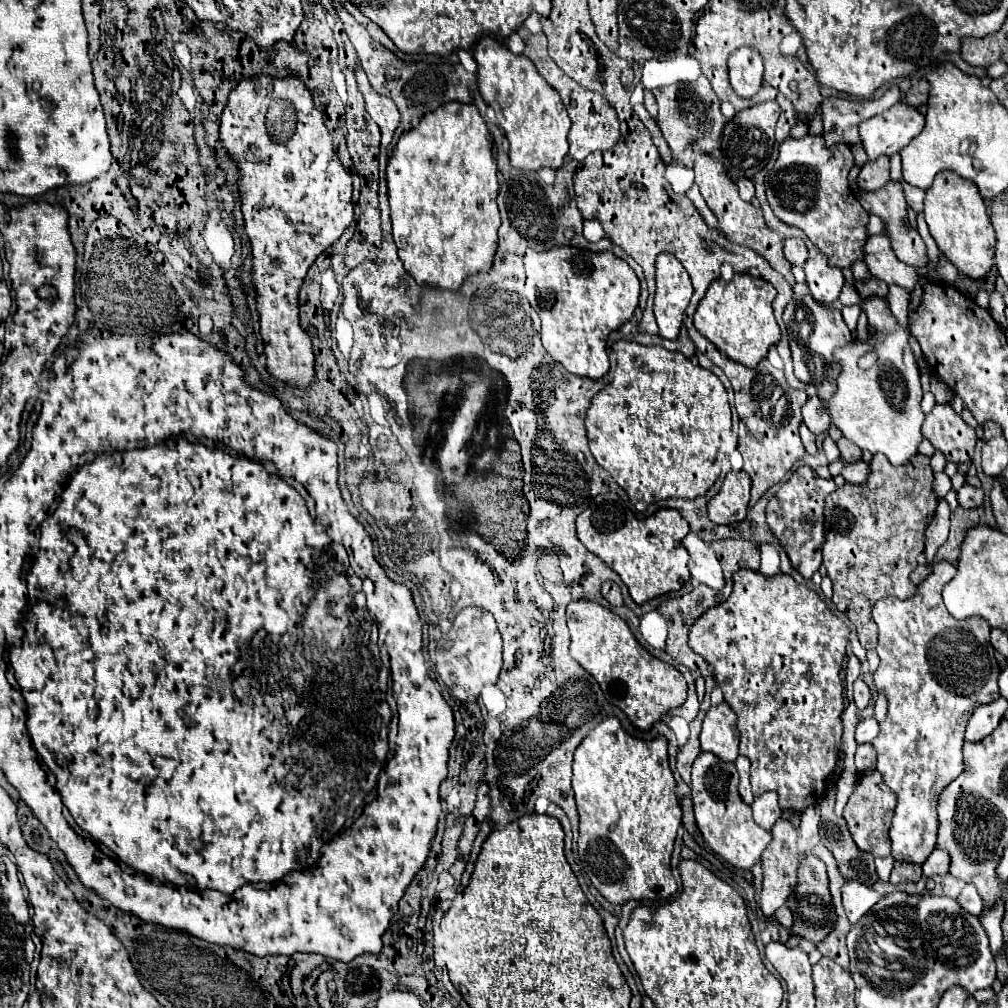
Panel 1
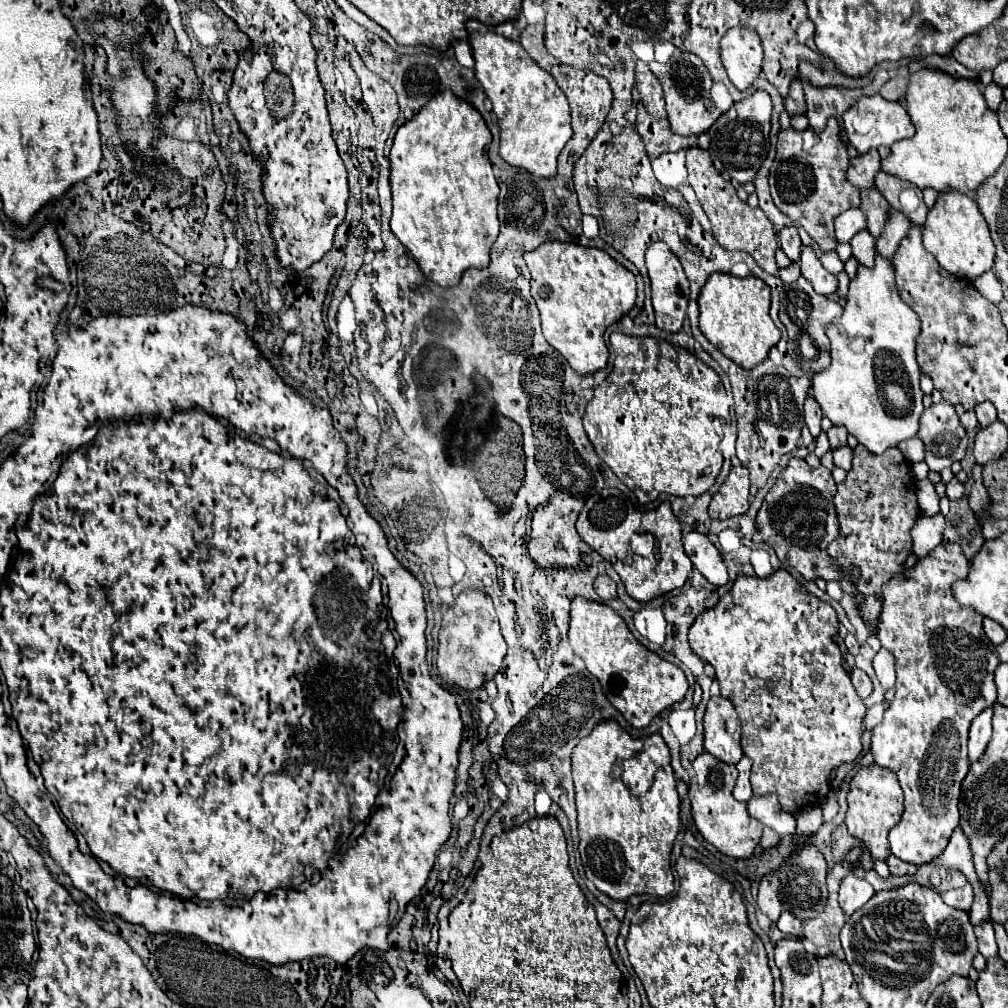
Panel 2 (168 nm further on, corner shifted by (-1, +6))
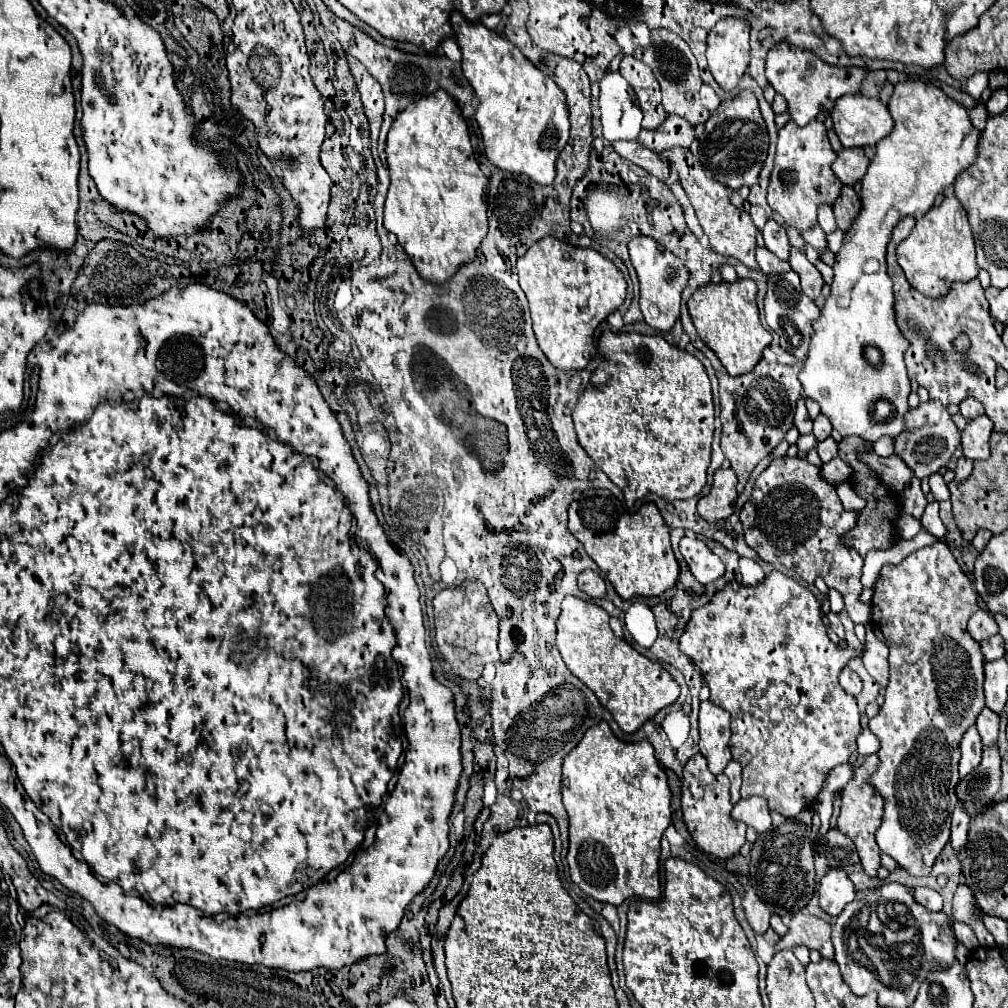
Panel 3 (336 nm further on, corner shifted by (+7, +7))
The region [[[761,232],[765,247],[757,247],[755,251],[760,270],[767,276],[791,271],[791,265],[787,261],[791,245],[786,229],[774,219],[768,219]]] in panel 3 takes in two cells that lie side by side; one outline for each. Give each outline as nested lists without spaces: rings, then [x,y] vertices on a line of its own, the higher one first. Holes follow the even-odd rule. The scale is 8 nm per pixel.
[[[768,219],[761,232],[768,251],[782,259],[782,261],[789,259],[791,245],[788,241],[788,235],[786,235],[787,231],[782,225],[776,223],[774,219]]]
[[[757,247],[755,252],[756,261],[765,275],[780,275],[791,271],[791,265],[787,260],[782,261],[782,259],[768,251],[766,247]]]

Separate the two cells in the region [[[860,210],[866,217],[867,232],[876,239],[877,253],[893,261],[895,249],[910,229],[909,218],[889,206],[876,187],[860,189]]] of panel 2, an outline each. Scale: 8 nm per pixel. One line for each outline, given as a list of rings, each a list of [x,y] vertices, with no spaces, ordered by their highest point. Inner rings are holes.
[[[878,188],[860,189],[860,210],[866,217],[867,232],[875,239],[883,235],[889,215],[889,204]]]
[[[889,206],[889,215],[884,227],[883,235],[876,239],[877,253],[893,261],[895,249],[900,245],[902,237],[907,236],[911,222],[904,213],[898,212],[893,206]]]

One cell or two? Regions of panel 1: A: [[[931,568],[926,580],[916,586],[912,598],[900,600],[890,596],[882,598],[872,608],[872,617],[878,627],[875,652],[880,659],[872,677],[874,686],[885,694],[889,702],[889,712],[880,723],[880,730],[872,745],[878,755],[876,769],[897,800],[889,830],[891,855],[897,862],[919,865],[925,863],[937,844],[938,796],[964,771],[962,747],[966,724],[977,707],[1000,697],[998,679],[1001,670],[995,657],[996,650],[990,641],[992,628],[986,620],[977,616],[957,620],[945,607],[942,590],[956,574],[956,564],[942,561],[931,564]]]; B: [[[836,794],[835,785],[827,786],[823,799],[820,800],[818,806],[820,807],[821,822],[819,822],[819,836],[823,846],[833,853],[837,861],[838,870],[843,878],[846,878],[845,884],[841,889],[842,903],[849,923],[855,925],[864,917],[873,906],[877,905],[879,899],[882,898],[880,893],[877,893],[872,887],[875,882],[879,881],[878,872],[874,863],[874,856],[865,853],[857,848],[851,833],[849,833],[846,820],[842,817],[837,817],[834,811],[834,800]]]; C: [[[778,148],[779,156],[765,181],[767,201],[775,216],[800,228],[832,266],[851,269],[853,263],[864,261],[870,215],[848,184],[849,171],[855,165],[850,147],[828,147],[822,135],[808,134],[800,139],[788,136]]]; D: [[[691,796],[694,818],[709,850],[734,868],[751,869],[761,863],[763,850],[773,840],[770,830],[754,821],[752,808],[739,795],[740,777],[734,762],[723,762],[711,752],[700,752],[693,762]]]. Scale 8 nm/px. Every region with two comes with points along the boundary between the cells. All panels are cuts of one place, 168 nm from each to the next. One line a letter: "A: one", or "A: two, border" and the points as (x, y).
A: one
B: two, border (846, 881), (856, 880), (871, 887)
C: one
D: one

